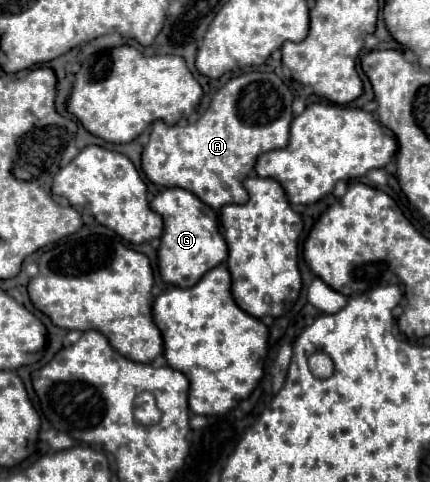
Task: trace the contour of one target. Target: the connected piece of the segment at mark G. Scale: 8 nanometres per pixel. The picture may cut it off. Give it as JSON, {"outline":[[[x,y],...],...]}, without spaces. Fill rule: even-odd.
{"outline":[[[173,187],[155,195],[151,209],[163,219],[163,235],[157,251],[159,275],[165,283],[173,283],[181,289],[193,287],[203,273],[217,267],[227,259],[227,243],[217,229],[217,215],[211,207],[201,203],[191,191]]]}

